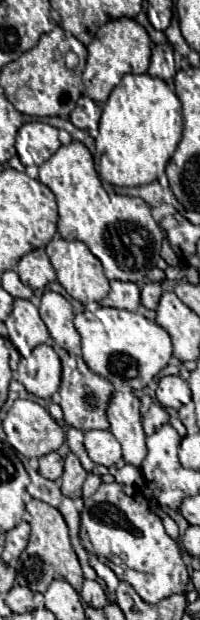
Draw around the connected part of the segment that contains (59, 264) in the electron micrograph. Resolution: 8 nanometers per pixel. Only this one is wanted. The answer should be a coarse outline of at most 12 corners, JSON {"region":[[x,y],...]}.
{"region":[[56,236],[46,254],[78,302],[100,302],[110,286],[84,242]]}

